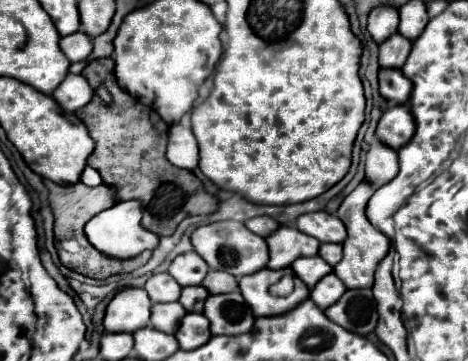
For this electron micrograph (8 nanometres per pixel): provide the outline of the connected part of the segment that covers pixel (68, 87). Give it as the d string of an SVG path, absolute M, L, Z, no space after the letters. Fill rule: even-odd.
M68 73L66 79L56 87L52 97L58 101L58 105L64 111L78 111L86 103L90 103L94 91L90 89L88 81L82 75Z

